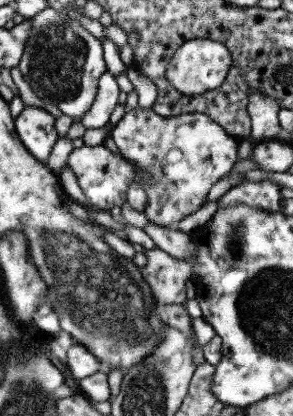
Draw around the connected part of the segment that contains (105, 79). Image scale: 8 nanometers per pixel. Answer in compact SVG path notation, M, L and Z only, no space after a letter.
M103 72L103 76L98 79L98 88L94 100L89 108L79 118L74 118L73 122L82 124L85 129L102 128L114 108L118 103L119 88L115 78L108 73Z

